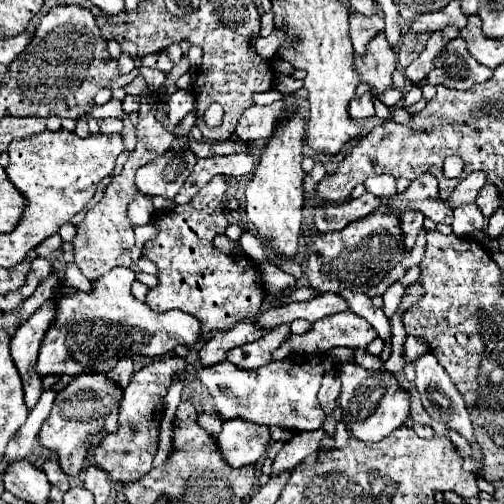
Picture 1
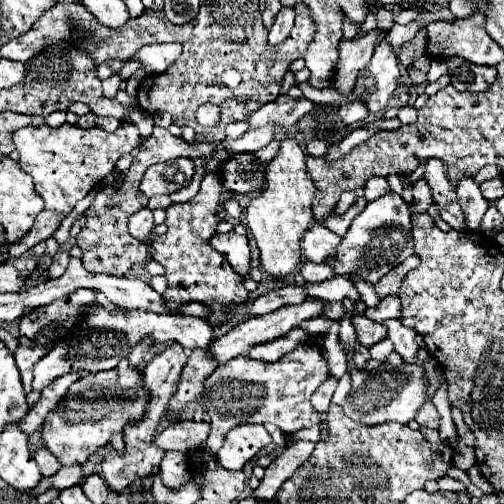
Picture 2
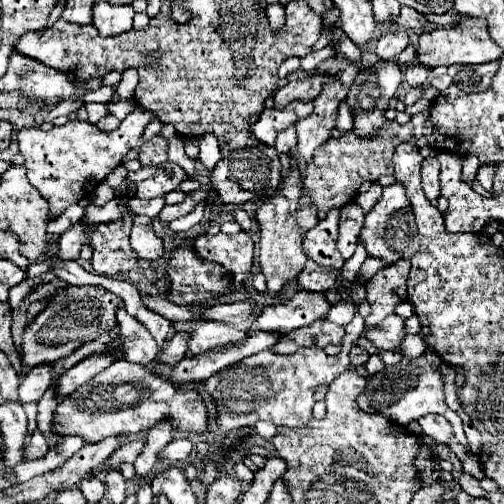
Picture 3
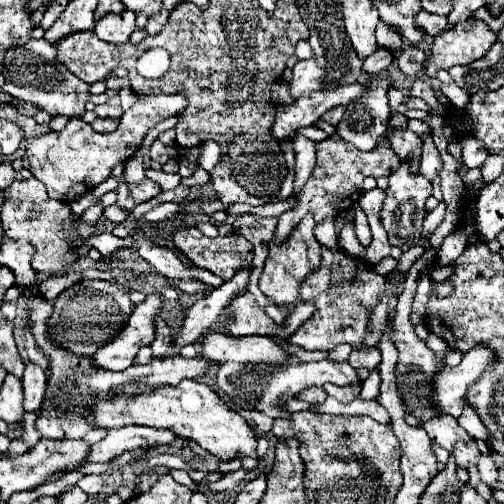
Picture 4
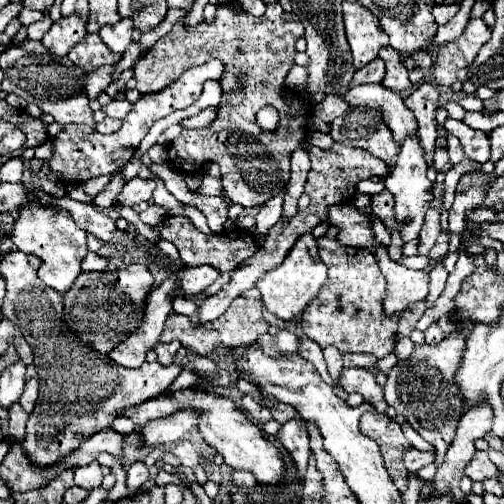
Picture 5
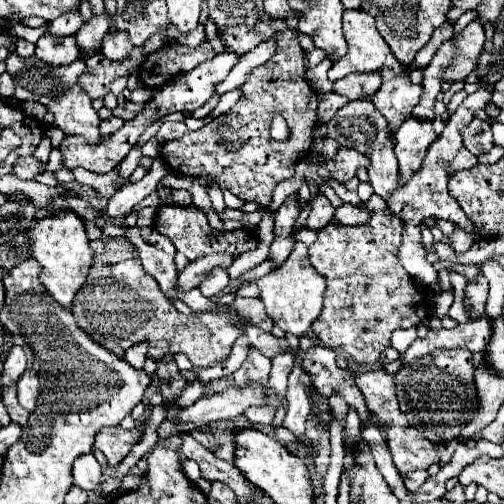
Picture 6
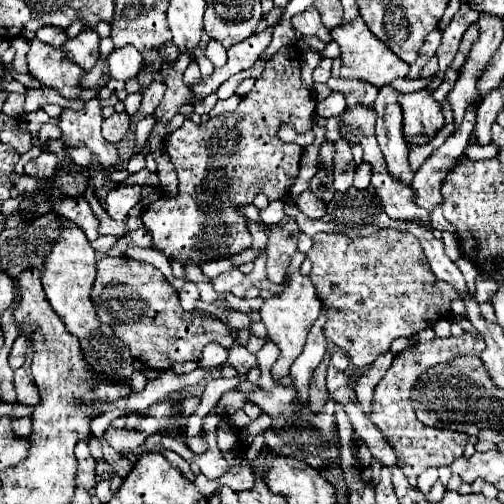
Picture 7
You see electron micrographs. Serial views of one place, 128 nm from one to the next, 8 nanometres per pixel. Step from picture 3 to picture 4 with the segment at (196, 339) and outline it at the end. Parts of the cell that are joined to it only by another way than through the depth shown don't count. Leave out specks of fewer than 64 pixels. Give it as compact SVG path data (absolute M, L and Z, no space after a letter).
M208 332L202 340L204 358L224 362L272 362L286 360L286 350L268 336L230 336L226 332Z

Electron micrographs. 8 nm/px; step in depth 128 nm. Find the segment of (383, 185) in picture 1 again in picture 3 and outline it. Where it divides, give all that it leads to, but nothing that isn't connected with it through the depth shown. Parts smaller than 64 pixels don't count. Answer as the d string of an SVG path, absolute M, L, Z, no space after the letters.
M374 182L372 186L370 186L370 190L368 192L364 192L364 194L358 194L358 204L362 206L362 210L364 212L368 212L368 208L372 208L372 204L376 204L376 200L380 198L380 192L382 192L382 186L378 184L378 182Z

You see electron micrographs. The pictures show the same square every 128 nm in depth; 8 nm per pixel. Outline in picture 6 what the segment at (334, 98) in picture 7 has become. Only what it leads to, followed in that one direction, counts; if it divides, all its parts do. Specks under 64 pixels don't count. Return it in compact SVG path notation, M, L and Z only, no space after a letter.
M330 92L330 94L320 94L318 96L318 120L328 122L344 104L348 104L348 98Z

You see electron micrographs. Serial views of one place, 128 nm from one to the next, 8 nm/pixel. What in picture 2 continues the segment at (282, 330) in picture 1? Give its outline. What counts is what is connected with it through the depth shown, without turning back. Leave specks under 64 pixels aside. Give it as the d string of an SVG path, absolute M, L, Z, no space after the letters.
M294 328L294 330L290 330L288 334L284 334L284 336L278 338L278 340L252 346L252 348L248 350L246 358L262 360L262 362L276 362L276 360L280 360L284 354L292 352L298 344L308 342L310 338L312 338L312 336L306 334L302 328Z

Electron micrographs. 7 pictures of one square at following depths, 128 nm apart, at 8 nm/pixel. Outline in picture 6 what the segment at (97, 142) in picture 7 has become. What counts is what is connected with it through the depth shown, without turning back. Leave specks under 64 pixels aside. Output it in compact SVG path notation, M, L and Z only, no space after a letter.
M16 50L10 52L6 58L6 72L14 78L18 100L32 100L44 104L54 114L54 126L58 126L64 134L78 134L84 136L88 144L96 144L96 140L100 140L100 118L92 108L88 94L78 84L78 76L84 72L84 68L86 64L82 60L76 60L66 66L52 66L48 62L38 60L36 56L22 58Z

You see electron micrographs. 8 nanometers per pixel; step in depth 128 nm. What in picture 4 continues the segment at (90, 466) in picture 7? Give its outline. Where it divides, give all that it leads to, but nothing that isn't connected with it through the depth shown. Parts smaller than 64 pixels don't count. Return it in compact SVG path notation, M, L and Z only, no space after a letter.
M90 474L90 476L84 476L80 482L78 482L78 486L86 492L86 494L100 494L100 488L102 488L102 476L94 476L94 474Z

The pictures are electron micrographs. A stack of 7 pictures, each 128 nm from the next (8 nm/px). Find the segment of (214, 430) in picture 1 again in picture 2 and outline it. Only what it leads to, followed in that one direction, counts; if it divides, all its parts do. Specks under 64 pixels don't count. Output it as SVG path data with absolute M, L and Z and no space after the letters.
M184 420L184 422L176 422L176 424L170 424L168 428L164 428L156 436L156 444L162 450L188 452L188 450L200 448L206 442L208 434L210 434L210 424L208 422Z

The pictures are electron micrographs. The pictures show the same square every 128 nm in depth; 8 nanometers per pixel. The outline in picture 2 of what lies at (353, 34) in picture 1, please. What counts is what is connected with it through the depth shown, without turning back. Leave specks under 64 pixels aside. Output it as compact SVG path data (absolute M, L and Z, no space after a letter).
M374 28L374 30L366 32L364 36L350 38L350 40L344 38L340 42L340 58L338 58L338 66L336 66L336 76L332 80L334 90L338 90L342 94L352 92L358 72L372 58L378 36L380 36L380 28Z

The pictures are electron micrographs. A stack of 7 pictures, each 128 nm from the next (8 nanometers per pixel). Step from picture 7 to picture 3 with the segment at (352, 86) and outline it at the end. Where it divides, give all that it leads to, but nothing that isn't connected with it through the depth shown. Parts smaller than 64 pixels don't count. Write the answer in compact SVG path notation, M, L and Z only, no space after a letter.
M406 28L388 30L376 42L376 54L380 60L396 60L398 54L408 46L410 32Z

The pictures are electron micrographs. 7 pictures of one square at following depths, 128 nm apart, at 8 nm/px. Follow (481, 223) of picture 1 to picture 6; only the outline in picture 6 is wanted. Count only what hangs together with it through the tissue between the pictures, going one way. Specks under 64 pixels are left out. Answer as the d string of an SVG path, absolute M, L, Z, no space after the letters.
M476 118L466 128L462 128L460 134L462 134L462 140L464 140L464 148L470 150L474 156L480 156L494 146L490 122L484 122L484 120Z

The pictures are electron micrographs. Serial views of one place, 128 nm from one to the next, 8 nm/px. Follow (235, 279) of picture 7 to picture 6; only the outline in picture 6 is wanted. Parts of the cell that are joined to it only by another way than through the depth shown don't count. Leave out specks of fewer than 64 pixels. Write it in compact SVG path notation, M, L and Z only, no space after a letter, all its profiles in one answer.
M212 268L208 274L206 274L206 278L198 284L198 288L200 288L200 292L204 294L204 296L216 296L218 292L222 292L226 286L230 284L230 278L228 278L228 272L224 270L224 268Z

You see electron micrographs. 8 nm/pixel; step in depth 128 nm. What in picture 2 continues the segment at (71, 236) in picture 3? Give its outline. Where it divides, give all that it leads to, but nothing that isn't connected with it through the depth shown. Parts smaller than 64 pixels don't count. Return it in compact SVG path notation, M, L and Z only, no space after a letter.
M60 250L60 252L52 258L52 262L50 262L48 272L46 272L46 278L48 278L48 280L52 280L52 278L60 278L60 276L64 274L66 266L68 266L68 260L70 260L70 254Z

